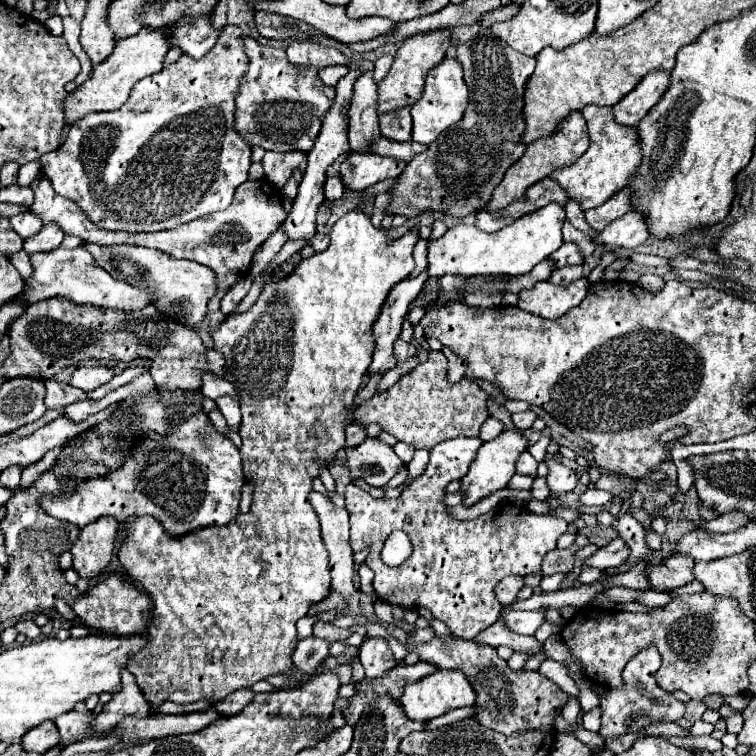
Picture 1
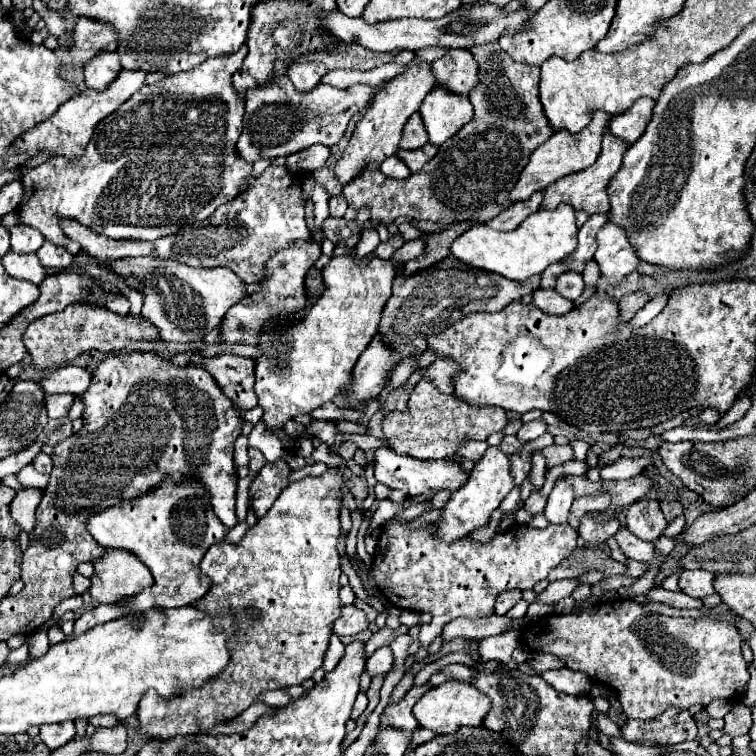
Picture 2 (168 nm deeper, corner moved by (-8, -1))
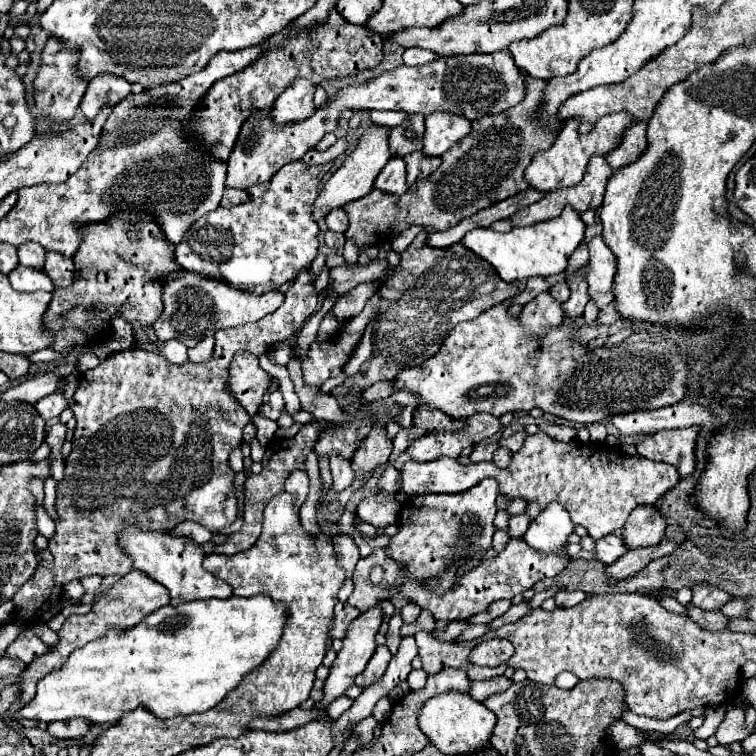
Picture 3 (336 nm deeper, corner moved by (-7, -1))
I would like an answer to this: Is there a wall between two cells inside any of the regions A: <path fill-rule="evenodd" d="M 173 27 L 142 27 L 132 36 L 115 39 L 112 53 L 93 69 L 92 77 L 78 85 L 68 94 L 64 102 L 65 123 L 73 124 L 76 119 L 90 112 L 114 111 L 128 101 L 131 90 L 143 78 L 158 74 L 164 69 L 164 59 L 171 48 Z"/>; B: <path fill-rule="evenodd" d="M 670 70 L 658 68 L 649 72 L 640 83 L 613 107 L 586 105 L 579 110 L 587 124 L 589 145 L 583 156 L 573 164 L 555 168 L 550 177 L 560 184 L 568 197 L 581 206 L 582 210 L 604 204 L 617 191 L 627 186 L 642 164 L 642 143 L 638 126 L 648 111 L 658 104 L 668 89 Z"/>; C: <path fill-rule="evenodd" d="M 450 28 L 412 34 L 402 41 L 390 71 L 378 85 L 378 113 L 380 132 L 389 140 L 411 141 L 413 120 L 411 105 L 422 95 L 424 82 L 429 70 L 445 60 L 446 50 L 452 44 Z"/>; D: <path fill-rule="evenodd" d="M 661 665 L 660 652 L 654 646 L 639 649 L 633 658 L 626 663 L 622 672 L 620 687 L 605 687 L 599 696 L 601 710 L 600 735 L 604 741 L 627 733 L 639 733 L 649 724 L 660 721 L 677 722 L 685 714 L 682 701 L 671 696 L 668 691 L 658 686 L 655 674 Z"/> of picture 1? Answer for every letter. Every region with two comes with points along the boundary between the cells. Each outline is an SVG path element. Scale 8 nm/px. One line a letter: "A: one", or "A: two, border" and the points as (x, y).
A: one
B: two, border (613, 107), (613, 116), (620, 123), (636, 127)
C: two, border (410, 107), (406, 105), (379, 114)
D: one

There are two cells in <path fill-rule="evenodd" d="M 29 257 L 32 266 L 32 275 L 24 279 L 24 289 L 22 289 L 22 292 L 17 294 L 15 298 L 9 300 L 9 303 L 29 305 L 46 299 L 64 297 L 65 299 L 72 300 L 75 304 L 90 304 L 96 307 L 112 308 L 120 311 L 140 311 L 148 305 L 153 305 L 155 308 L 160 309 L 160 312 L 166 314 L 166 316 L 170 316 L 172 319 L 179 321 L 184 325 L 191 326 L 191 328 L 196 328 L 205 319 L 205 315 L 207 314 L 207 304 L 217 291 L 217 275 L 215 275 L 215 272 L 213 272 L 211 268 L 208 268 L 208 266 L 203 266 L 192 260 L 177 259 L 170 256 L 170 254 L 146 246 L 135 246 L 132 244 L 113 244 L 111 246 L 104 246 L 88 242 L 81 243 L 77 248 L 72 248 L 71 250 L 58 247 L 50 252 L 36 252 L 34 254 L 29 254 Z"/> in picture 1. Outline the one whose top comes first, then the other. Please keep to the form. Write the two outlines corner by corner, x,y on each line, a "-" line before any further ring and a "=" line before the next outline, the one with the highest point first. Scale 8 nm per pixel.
91,242
81,243
90,252
96,264
108,271
113,278
132,286
151,289
155,308
184,325
196,328
205,319
207,304
217,291
217,275
208,266
185,259
177,259
170,254
132,244
104,246
=
82,245
71,250
58,247
50,252
29,254
29,257
32,275
24,279
24,289
9,300
9,303
29,305
46,299
64,297
75,304
90,304
120,311
140,311
148,305
153,305
151,289
132,286
113,278
108,271
96,264
96,260

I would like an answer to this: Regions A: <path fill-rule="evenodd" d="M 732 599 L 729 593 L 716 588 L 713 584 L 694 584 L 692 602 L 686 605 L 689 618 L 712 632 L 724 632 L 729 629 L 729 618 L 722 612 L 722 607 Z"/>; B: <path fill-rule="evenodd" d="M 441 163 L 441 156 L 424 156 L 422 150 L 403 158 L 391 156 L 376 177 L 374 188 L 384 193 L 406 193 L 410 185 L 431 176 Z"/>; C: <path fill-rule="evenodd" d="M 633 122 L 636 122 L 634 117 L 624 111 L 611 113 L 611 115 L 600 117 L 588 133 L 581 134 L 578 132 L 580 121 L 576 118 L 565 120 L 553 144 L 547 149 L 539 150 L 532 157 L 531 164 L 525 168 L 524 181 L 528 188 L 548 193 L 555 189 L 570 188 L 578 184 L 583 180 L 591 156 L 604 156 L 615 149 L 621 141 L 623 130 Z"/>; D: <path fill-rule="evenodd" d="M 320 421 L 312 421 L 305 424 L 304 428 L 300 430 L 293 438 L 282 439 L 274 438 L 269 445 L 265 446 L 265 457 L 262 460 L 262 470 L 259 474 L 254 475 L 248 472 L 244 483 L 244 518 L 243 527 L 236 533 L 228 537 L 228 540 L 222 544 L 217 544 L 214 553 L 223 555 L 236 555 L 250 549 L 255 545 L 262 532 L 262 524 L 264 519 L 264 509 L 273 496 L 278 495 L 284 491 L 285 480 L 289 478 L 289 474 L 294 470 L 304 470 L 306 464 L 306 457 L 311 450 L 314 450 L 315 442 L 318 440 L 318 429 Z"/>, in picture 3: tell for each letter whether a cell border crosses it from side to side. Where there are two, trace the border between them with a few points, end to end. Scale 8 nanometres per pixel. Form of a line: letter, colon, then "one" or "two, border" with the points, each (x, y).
A: two, border (691, 603), (708, 611), (721, 610)
B: two, border (401, 158), (404, 160), (406, 183), (409, 186)
C: one
D: one

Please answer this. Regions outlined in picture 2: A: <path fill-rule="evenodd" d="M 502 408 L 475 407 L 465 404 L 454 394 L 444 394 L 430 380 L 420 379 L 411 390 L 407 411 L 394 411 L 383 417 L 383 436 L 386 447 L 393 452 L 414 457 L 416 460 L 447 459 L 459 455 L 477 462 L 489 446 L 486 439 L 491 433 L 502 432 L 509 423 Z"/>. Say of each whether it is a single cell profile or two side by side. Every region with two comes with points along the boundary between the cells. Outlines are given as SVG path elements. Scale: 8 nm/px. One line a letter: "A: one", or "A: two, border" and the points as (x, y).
A: two, border (485, 441), (468, 440), (455, 451), (455, 454)

